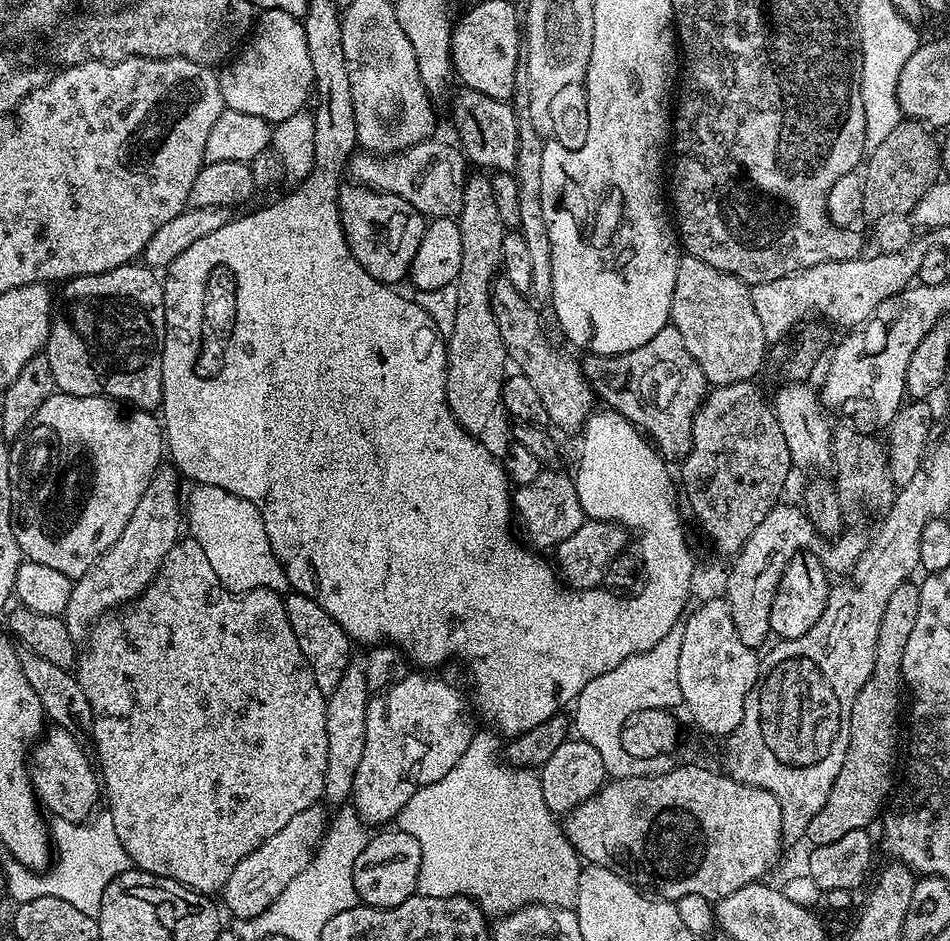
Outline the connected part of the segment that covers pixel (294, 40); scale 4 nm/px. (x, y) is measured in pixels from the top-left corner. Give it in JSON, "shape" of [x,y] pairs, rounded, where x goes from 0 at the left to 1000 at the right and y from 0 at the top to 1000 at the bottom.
{"shape":[[[301,11],[275,12],[268,18],[267,29],[251,58],[237,67],[229,80],[236,113],[241,119],[267,121],[283,130],[294,130],[317,118],[331,98],[326,57],[317,18],[301,15]]]}

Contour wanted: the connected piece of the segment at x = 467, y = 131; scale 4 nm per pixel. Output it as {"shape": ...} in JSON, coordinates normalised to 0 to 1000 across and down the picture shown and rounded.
{"shape":[[[485,92],[483,97],[476,111],[476,123],[480,126],[480,140],[484,143],[482,153],[489,167],[498,175],[506,174],[514,179],[509,181],[542,184],[547,128],[538,115],[540,112],[533,106],[503,100],[503,96],[498,94]]]}

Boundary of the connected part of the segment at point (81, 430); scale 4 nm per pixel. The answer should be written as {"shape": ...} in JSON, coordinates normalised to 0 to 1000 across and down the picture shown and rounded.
{"shape":[[[64,416],[48,423],[48,427],[44,427],[44,431],[40,431],[36,444],[32,444],[24,461],[12,469],[8,482],[11,525],[14,532],[19,533],[15,540],[13,562],[22,588],[29,595],[40,597],[44,601],[53,601],[53,606],[61,606],[61,610],[69,610],[79,618],[86,610],[91,610],[91,606],[95,606],[95,601],[99,601],[103,597],[103,593],[107,589],[112,589],[112,584],[116,584],[116,580],[120,580],[120,576],[124,576],[124,567],[128,567],[128,563],[133,563],[133,555],[137,555],[137,546],[141,546],[145,533],[149,533],[149,525],[154,525],[154,516],[158,516],[162,504],[171,495],[172,489],[168,488],[172,485],[174,488],[175,485],[175,464],[169,447],[165,443],[163,446],[160,442],[163,441],[159,437],[132,431],[112,421],[71,421]]]}

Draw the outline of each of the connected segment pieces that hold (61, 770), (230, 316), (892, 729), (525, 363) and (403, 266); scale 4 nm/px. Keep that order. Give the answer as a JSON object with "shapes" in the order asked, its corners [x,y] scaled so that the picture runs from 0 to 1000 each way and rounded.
{"shapes":[[[[52,773],[33,796],[32,824],[39,847],[52,864],[56,863],[56,868],[86,876],[102,862],[101,853],[107,850],[107,833],[98,809],[95,803],[93,809],[87,793],[80,786],[83,785],[68,774]]],[[[232,276],[232,281],[223,281],[215,289],[215,302],[206,310],[211,310],[211,344],[206,344],[206,357],[202,357],[202,387],[198,387],[198,395],[219,408],[219,404],[232,404],[236,391],[240,391],[240,374],[244,374],[248,344],[253,344],[253,293],[248,293],[244,281]]],[[[960,620],[946,621],[933,640],[933,649],[928,651],[928,665],[924,665],[920,712],[899,742],[899,755],[895,755],[895,793],[891,797],[891,810],[886,810],[886,818],[874,840],[874,848],[869,848],[869,857],[865,857],[865,861],[855,871],[856,885],[872,883],[872,886],[880,886],[893,884],[896,880],[914,880],[917,871],[922,866],[923,870],[932,862],[937,849],[941,837],[939,811],[943,808],[943,739],[946,738],[947,731],[949,735],[949,695],[958,678],[958,670],[962,670],[962,661],[966,661],[968,621]]],[[[529,291],[523,292],[519,298],[518,328],[520,338],[524,342],[524,355],[528,355],[534,382],[538,386],[540,383],[547,390],[544,391],[546,399],[558,402],[562,414],[566,414],[566,423],[571,423],[571,431],[575,431],[576,450],[581,450],[580,454],[586,460],[611,461],[625,437],[623,428],[628,428],[629,422],[615,401],[612,384],[597,378],[594,374],[588,374],[577,362],[573,346],[568,342],[568,336],[559,325],[561,326],[554,318],[553,311],[541,308],[539,301]]],[[[359,199],[356,214],[358,235],[368,266],[373,274],[377,274],[385,291],[389,291],[402,302],[416,303],[416,298],[421,298],[424,293],[426,296],[434,288],[436,270],[440,270],[440,261],[444,257],[448,241],[447,231],[431,227],[428,224],[407,225],[404,222],[405,205],[371,200]]]]}

